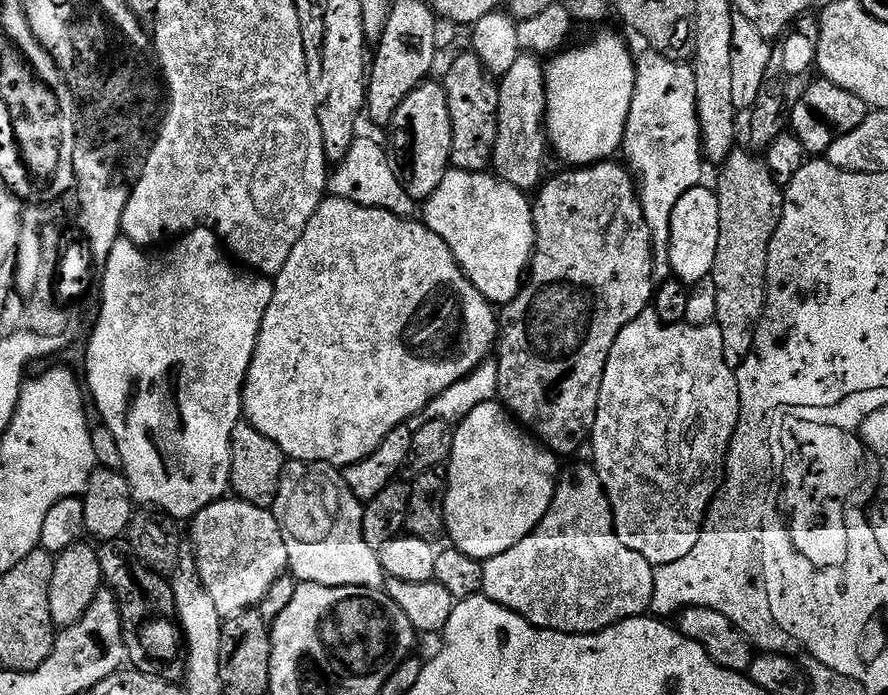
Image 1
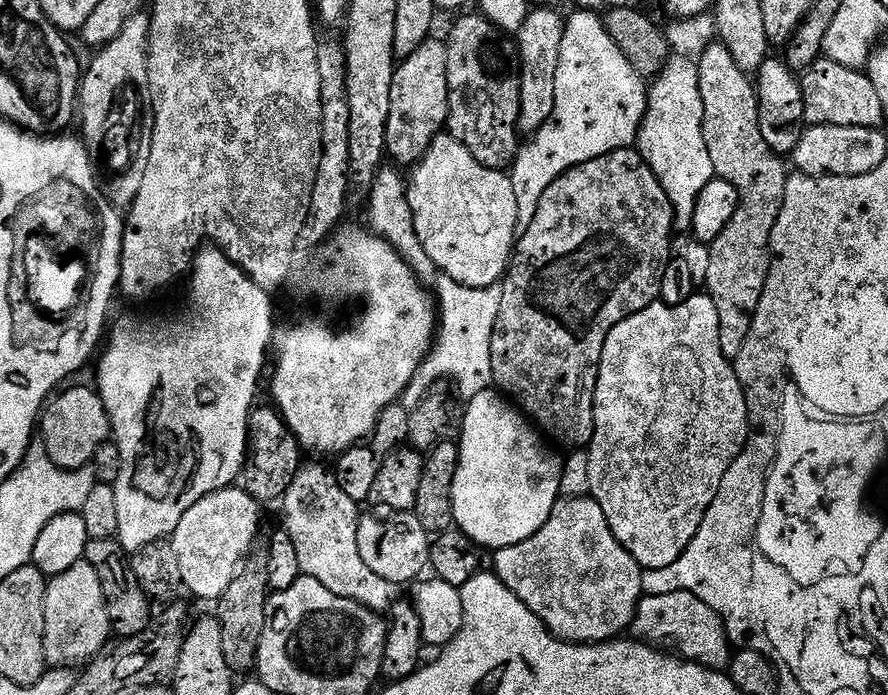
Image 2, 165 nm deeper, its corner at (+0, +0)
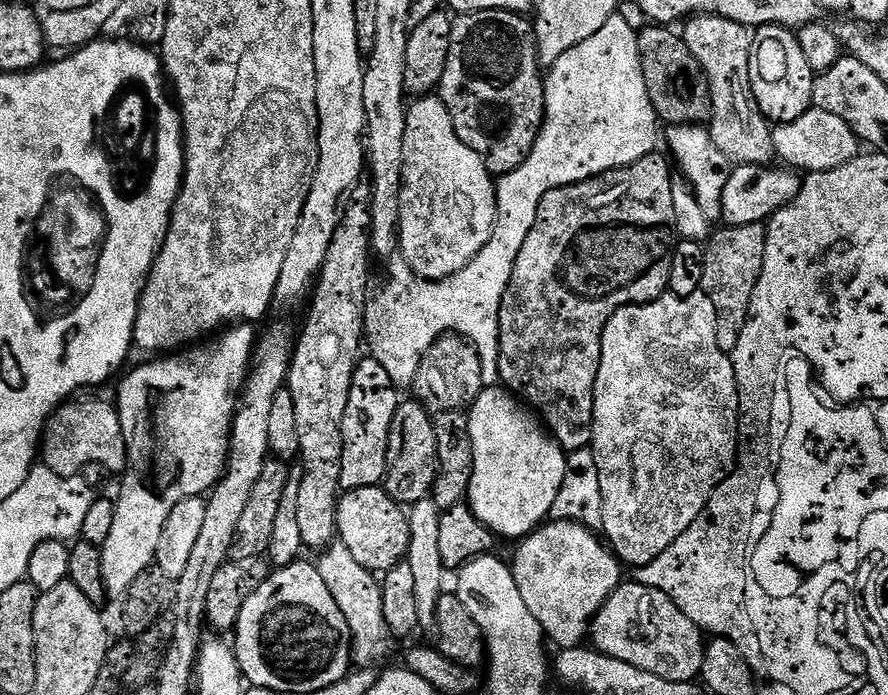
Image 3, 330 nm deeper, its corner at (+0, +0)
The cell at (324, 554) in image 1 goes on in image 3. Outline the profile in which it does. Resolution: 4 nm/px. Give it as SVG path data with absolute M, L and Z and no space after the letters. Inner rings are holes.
M333 542L319 553L318 567L322 574L322 582L326 582L326 590L334 594L334 602L338 602L338 610L342 610L342 618L346 618L346 626L350 626L352 635L352 659L357 665L372 666L379 656L388 652L390 633L386 626L386 618L382 618L381 581L373 573L366 570L354 559L354 554L346 550L346 546Z

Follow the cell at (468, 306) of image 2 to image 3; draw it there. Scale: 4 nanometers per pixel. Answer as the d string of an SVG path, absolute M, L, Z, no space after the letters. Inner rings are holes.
M623 14L611 16L606 22L606 26L602 26L602 30L590 34L590 38L578 42L578 46L566 50L566 54L562 54L562 58L558 58L558 62L554 62L547 69L544 81L544 124L540 127L538 138L534 142L530 154L522 162L522 166L518 166L518 170L507 172L496 180L496 221L494 222L494 230L490 234L490 242L486 242L486 246L482 246L482 250L468 263L466 268L458 270L447 280L423 280L418 274L414 274L412 267L403 258L392 258L387 261L387 264L389 263L388 281L385 282L384 289L377 296L375 293L371 297L368 307L364 309L364 334L367 347L372 347L371 359L382 362L386 374L390 374L390 378L395 382L397 389L411 389L415 385L416 371L420 368L426 350L430 350L430 346L433 346L436 340L445 334L464 337L476 345L476 353L480 355L480 361L482 362L482 378L485 385L492 386L499 381L498 358L500 357L500 307L502 306L502 298L506 294L506 286L510 286L510 274L514 274L514 262L518 262L518 254L526 243L526 234L530 234L530 226L534 226L534 218L538 218L538 206L542 202L542 198L551 188L577 184L580 180L589 180L590 177L608 172L611 168L625 168L634 162L638 162L644 156L653 155L657 151L656 124L658 125L658 117L654 106L650 102L650 94L646 90L646 78L642 78L642 62L638 50L637 29L635 27L632 29L631 22Z

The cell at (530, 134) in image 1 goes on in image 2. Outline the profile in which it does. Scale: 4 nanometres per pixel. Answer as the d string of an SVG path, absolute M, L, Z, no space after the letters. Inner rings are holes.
M533 7L518 33L520 49L520 127L519 131L531 134L540 129L554 114L554 74L562 54L564 20L552 8Z

